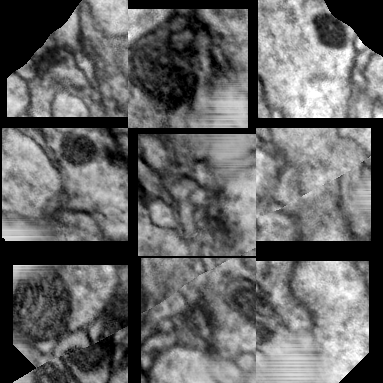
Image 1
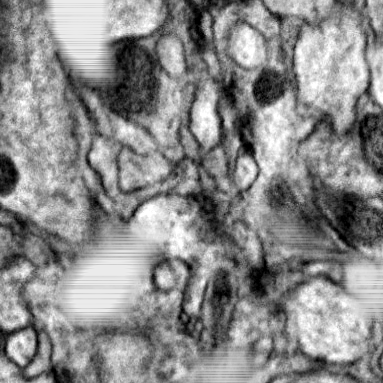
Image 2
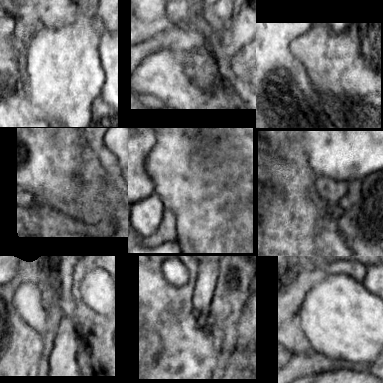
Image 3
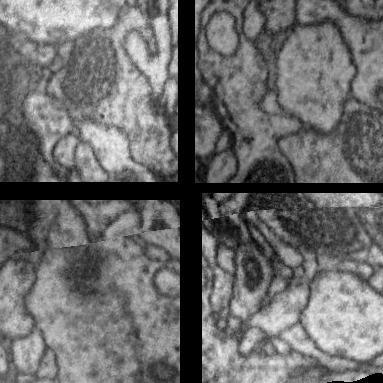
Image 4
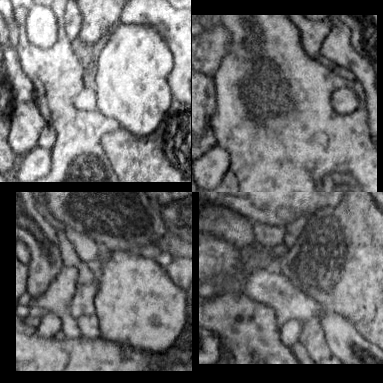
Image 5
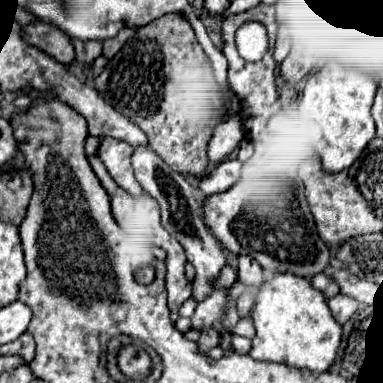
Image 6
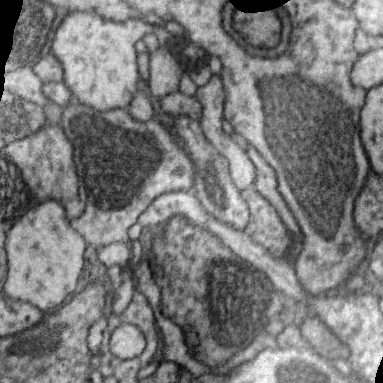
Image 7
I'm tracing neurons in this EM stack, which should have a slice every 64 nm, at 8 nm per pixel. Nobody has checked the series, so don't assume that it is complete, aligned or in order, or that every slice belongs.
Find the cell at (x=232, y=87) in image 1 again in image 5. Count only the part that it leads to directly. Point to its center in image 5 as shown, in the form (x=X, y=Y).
(x=290, y=332)

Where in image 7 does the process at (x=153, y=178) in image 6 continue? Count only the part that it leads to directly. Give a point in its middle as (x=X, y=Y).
(x=212, y=182)

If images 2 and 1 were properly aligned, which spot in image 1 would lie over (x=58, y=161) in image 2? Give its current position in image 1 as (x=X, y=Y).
(x=282, y=59)

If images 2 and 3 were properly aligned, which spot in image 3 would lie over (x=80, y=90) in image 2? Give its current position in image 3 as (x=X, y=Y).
(x=338, y=220)

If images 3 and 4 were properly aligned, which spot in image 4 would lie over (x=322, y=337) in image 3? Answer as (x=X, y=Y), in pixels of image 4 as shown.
(x=328, y=337)

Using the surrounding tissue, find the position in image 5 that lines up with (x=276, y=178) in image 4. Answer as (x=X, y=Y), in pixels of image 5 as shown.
(x=98, y=174)

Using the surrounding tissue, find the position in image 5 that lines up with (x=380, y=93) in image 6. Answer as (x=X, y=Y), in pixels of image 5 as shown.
(x=174, y=60)

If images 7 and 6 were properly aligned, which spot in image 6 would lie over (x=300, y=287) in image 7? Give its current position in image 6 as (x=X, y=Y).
(x=80, y=101)

